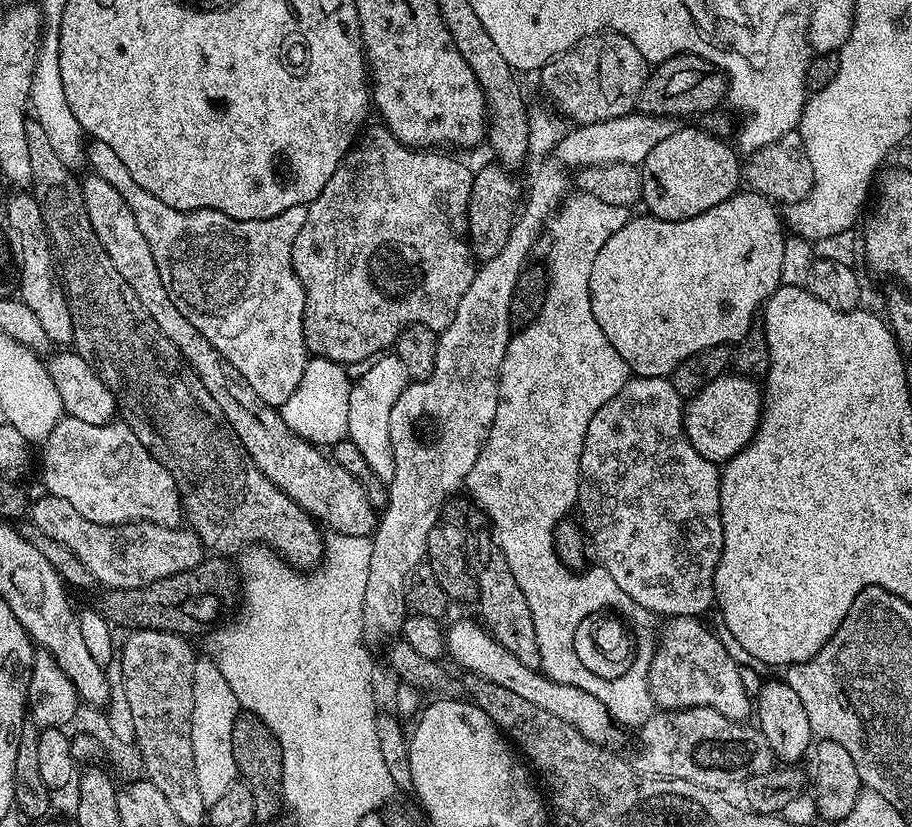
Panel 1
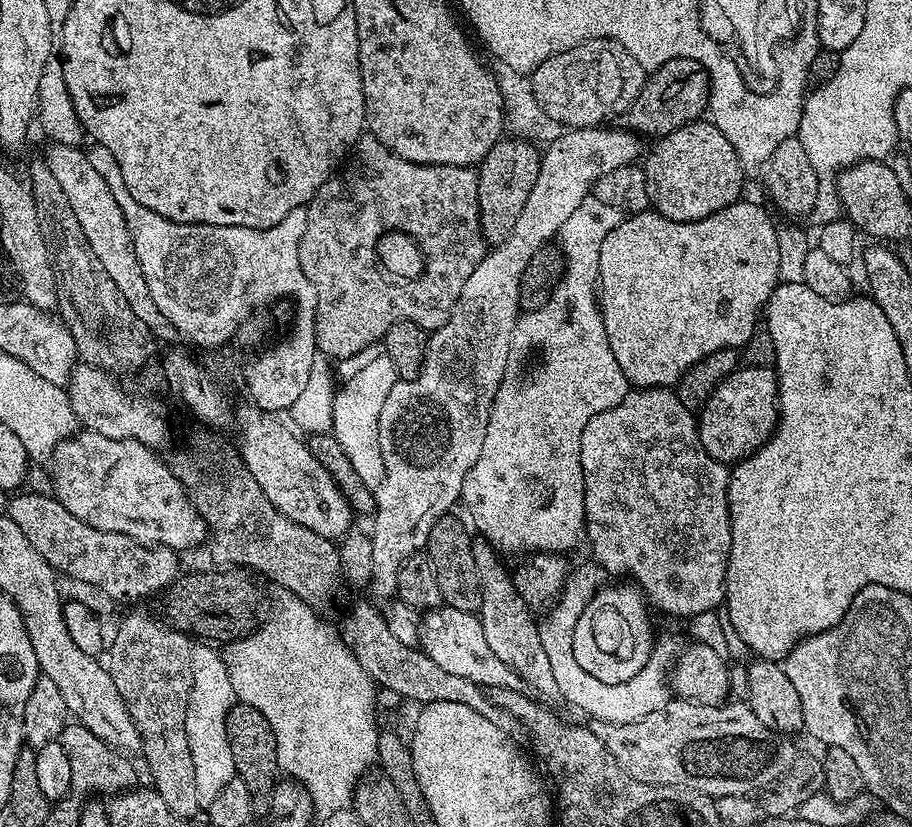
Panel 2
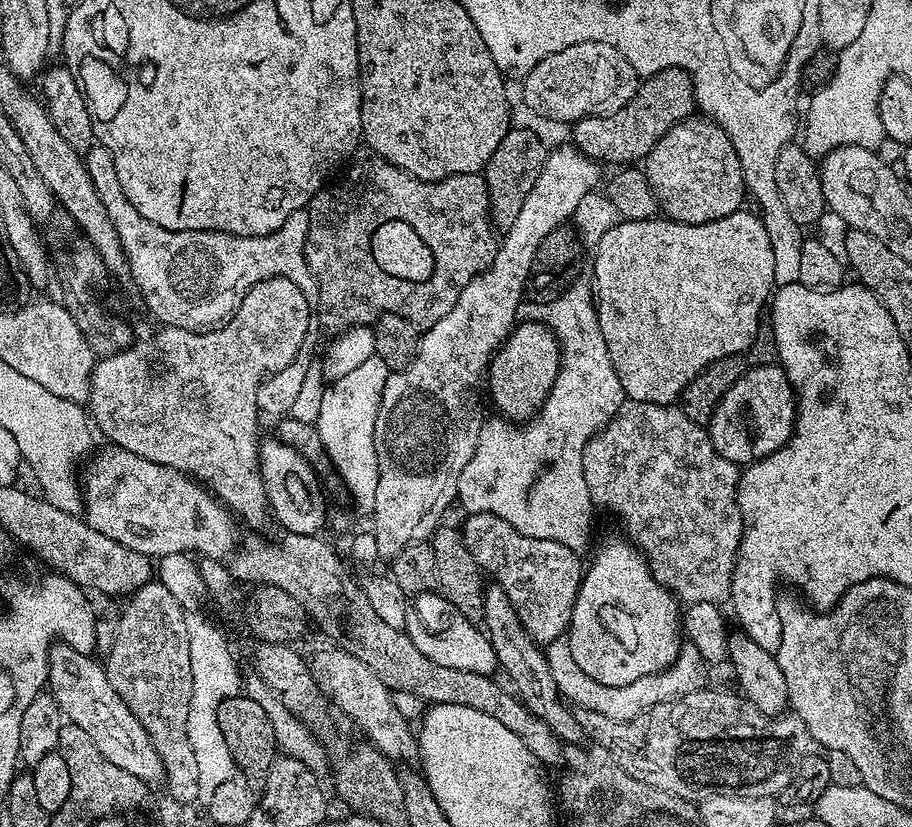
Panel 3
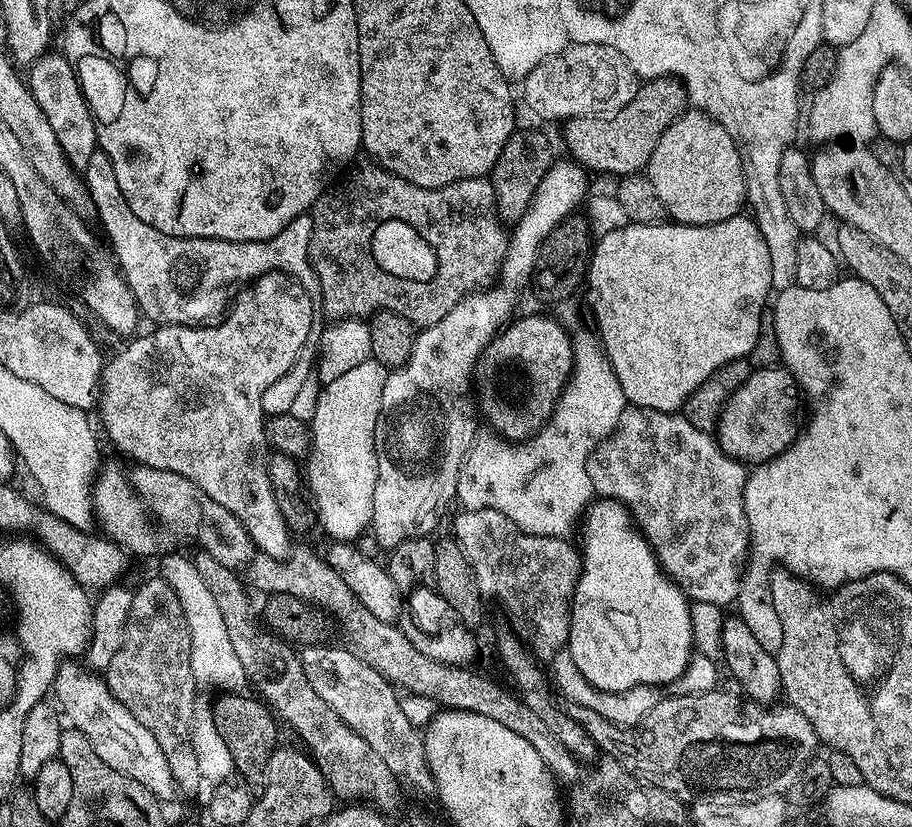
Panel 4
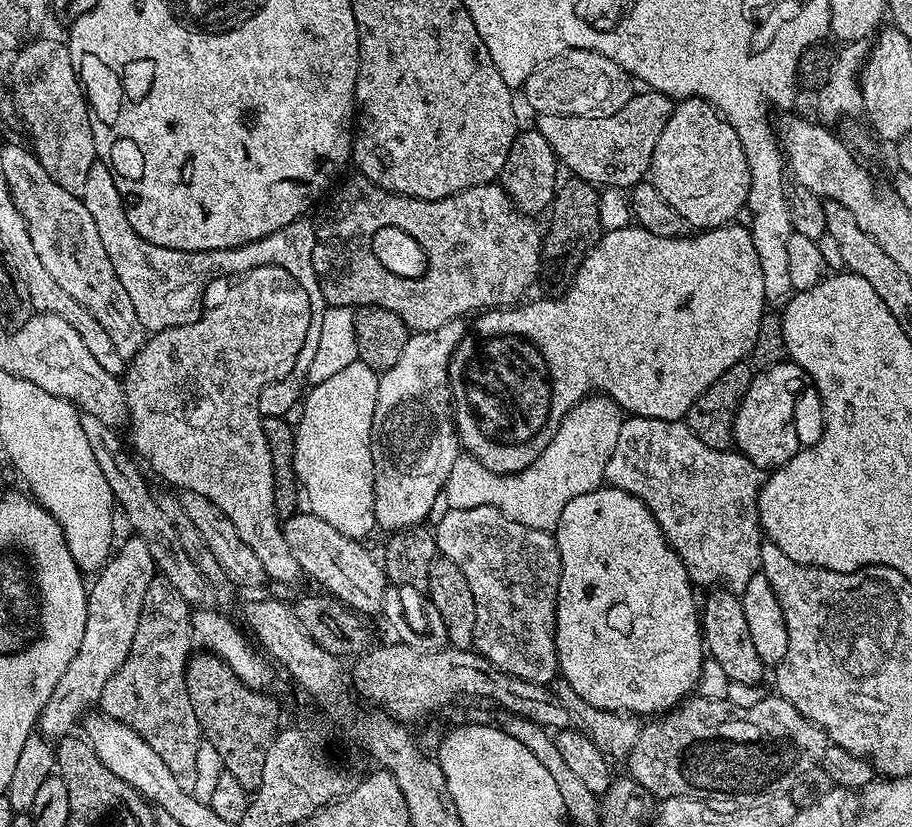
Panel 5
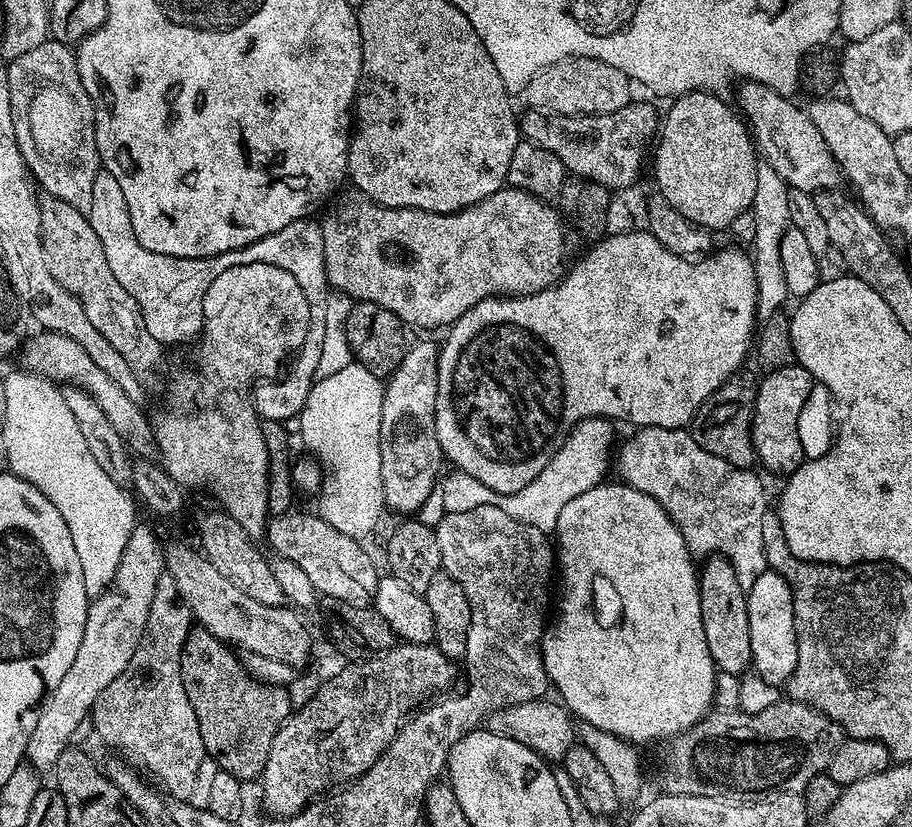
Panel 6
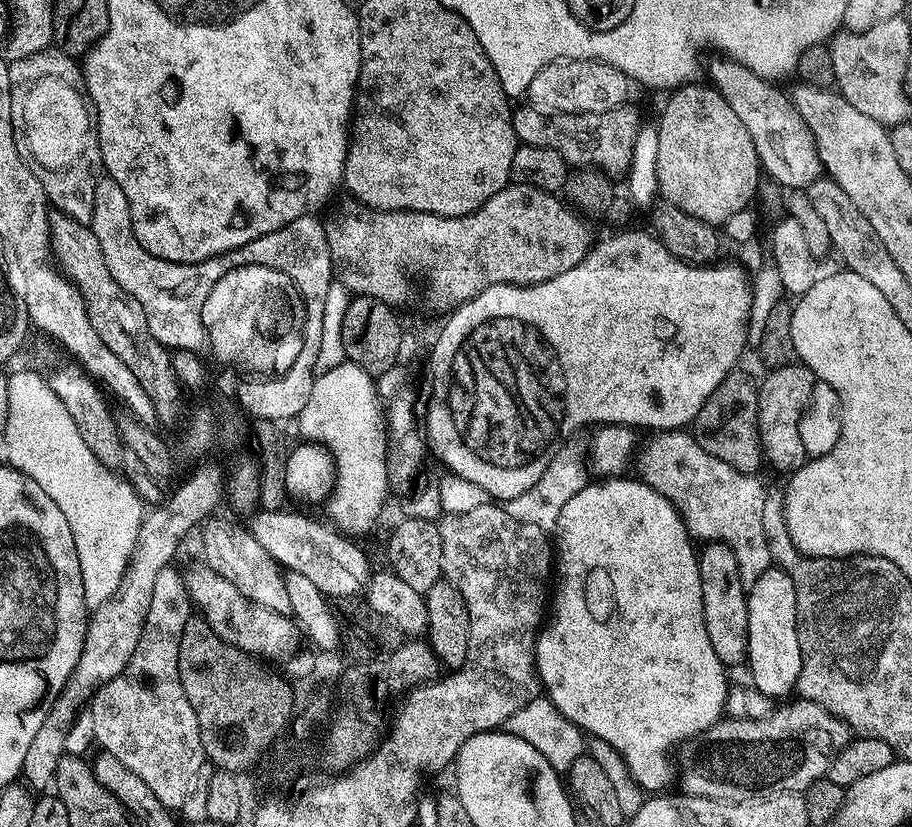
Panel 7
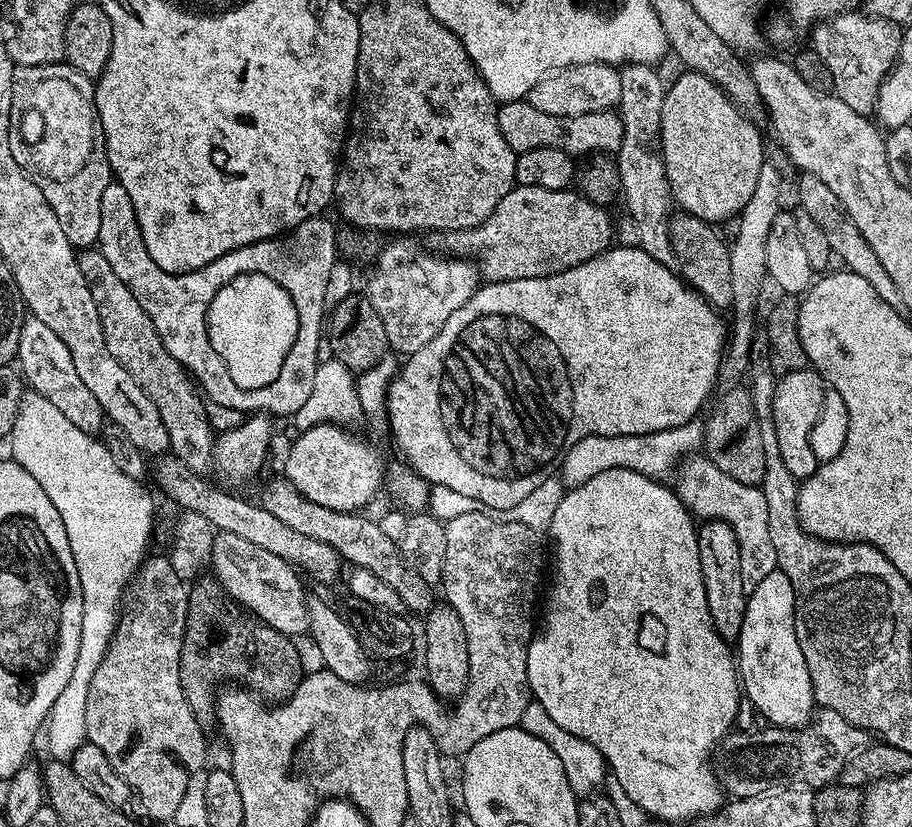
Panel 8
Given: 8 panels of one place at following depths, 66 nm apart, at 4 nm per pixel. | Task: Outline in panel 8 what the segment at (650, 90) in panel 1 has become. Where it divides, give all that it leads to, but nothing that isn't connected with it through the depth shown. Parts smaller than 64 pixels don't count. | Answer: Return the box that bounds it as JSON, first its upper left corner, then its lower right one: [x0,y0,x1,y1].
[496,98,624,158]

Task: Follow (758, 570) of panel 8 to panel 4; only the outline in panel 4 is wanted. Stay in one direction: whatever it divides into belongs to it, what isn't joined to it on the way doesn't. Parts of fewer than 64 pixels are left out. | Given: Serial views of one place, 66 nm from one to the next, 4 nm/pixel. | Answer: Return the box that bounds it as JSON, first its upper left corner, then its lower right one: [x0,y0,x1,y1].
[588,406,752,605]

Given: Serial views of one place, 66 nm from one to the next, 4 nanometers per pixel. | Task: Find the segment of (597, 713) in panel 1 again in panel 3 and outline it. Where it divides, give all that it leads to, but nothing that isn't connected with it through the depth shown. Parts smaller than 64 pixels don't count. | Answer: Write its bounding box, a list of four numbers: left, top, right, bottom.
[406,591,497,676]

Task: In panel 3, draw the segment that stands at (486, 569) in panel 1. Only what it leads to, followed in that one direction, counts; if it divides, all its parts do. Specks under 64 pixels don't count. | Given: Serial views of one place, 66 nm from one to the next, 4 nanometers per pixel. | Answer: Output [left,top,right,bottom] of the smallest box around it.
[481,585,585,746]

